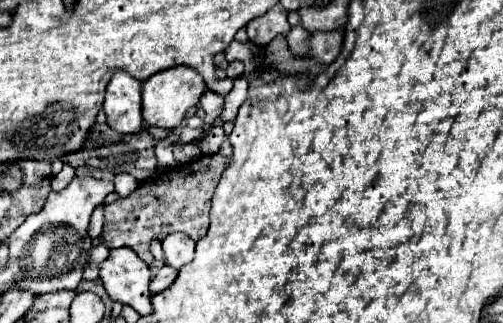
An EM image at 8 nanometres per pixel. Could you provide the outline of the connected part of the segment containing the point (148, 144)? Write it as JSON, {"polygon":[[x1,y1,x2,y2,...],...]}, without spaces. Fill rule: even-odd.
{"polygon":[[143,129,141,133,133,137,123,137,121,143,115,143,111,147,83,147,75,153,69,153,63,157,63,161,71,163,73,167,89,165,99,167,105,171,117,173,131,173,139,181,145,181,151,177,151,173,157,169,157,157,155,157,155,139]]}

